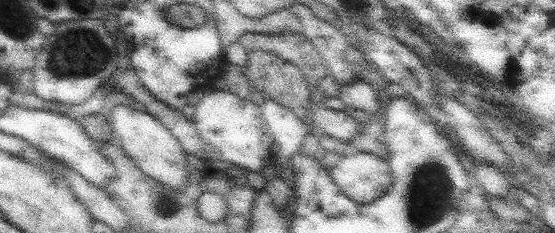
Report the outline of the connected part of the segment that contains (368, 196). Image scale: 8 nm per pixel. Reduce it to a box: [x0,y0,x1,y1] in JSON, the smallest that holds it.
[329,153,393,203]

